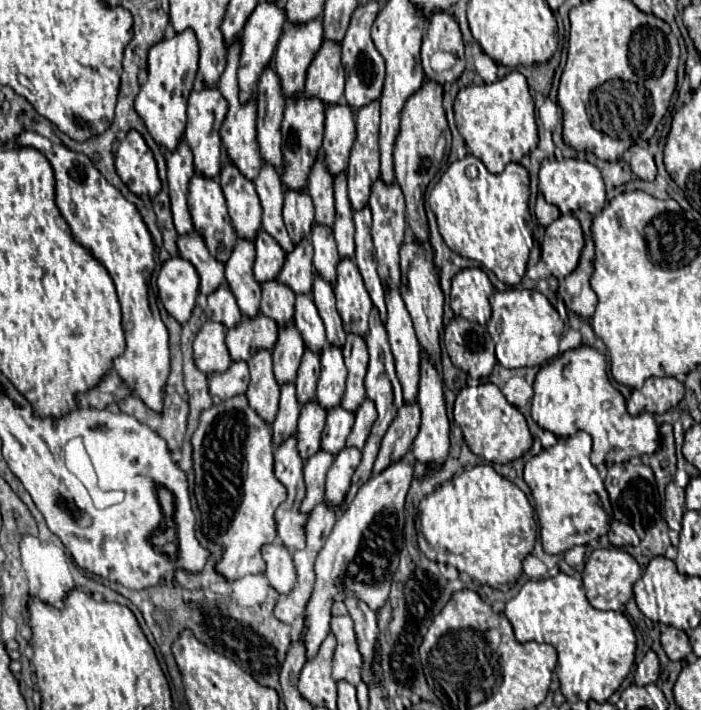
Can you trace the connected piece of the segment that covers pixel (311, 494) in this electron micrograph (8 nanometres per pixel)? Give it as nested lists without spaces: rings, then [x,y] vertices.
[[[320,449],[314,457],[310,457],[304,465],[304,479],[306,479],[306,497],[300,505],[302,511],[312,511],[320,501],[324,501],[324,481],[326,471],[330,469],[334,457]]]

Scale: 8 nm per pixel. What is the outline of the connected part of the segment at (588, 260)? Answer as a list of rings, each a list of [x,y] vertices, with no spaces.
[[[576,211],[574,213],[584,229],[586,235],[586,247],[582,251],[580,263],[574,269],[574,273],[570,273],[568,277],[560,282],[558,295],[559,299],[566,305],[568,311],[590,319],[596,307],[596,293],[590,287],[590,277],[592,277],[592,265],[594,265],[594,243],[590,239],[590,223],[592,223],[592,215],[584,213],[584,211]]]

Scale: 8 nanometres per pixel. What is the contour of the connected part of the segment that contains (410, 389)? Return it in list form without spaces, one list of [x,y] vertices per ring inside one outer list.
[[[386,289],[386,305],[388,319],[386,331],[392,347],[392,355],[396,361],[396,375],[404,389],[404,401],[412,403],[418,395],[420,381],[420,343],[416,339],[410,313],[400,297],[400,293],[388,293]]]

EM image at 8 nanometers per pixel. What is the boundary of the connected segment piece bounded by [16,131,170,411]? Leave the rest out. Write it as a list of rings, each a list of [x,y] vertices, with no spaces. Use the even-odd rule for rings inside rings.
[[[22,131],[16,139],[20,147],[34,147],[46,155],[56,179],[56,205],[72,229],[72,235],[84,245],[110,273],[122,305],[122,327],[126,333],[124,357],[114,359],[116,373],[126,385],[154,411],[162,409],[162,393],[170,373],[168,331],[160,319],[154,319],[148,303],[146,271],[154,269],[154,243],[138,209],[112,187],[84,153],[74,153],[56,145],[36,131]]]

